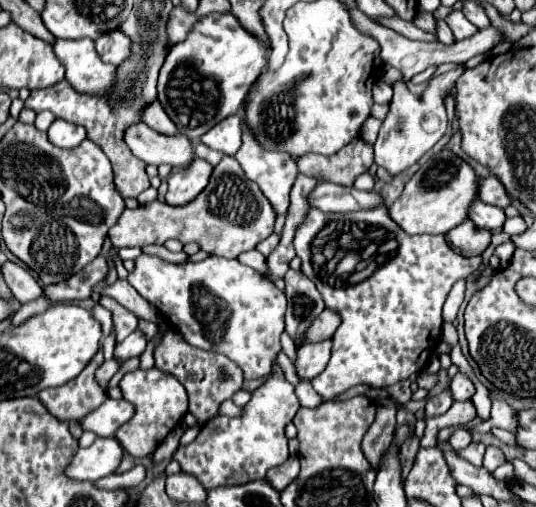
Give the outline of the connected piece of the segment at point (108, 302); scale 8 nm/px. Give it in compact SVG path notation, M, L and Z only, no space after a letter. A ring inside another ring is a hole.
M102 297L100 299L100 305L106 307L112 313L112 319L114 319L114 325L116 325L116 341L124 341L130 333L136 331L138 317L132 315L130 311L126 311L124 307L120 307L114 299Z

